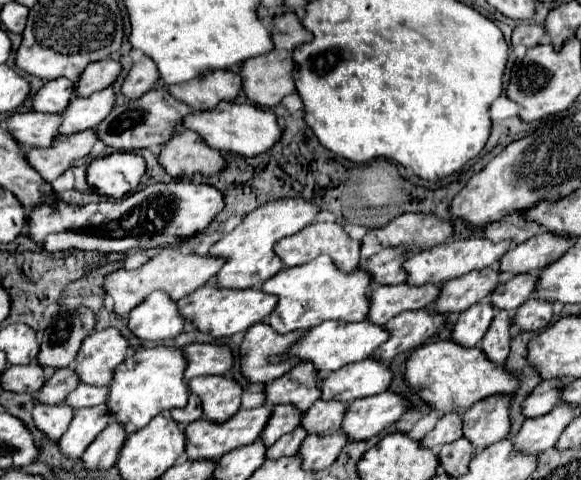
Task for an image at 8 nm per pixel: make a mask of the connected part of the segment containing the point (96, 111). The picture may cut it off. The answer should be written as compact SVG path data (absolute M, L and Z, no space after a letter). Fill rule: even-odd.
M106 88L90 94L88 98L74 96L64 110L60 134L74 134L98 126L114 108L114 90Z

